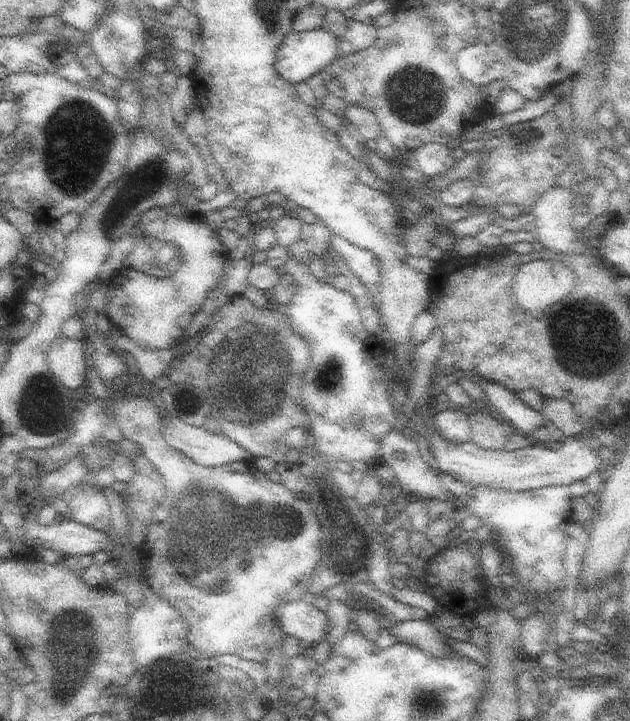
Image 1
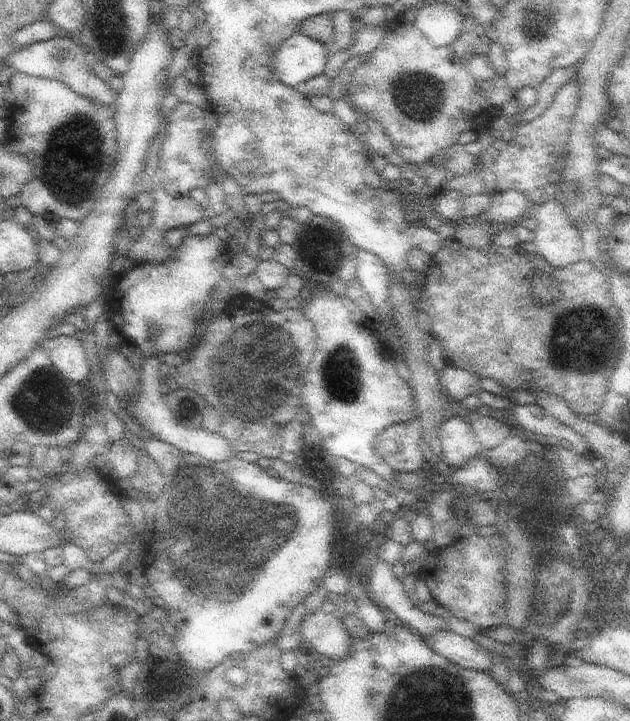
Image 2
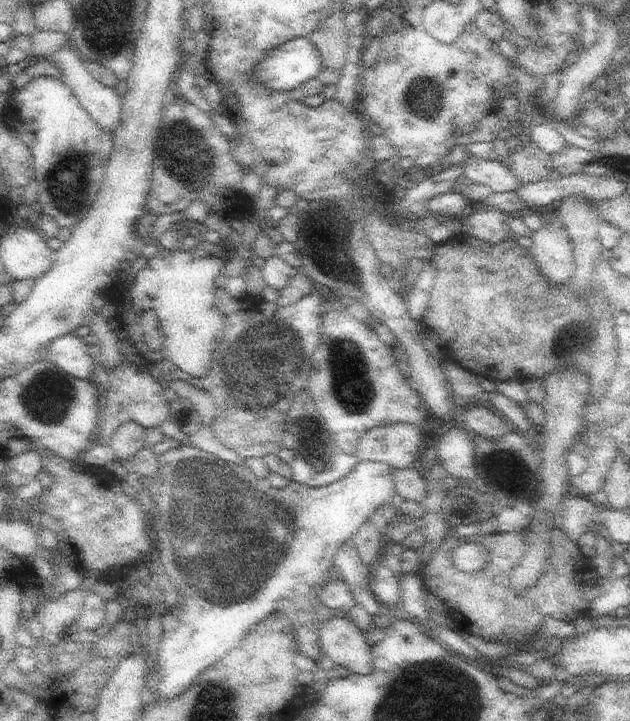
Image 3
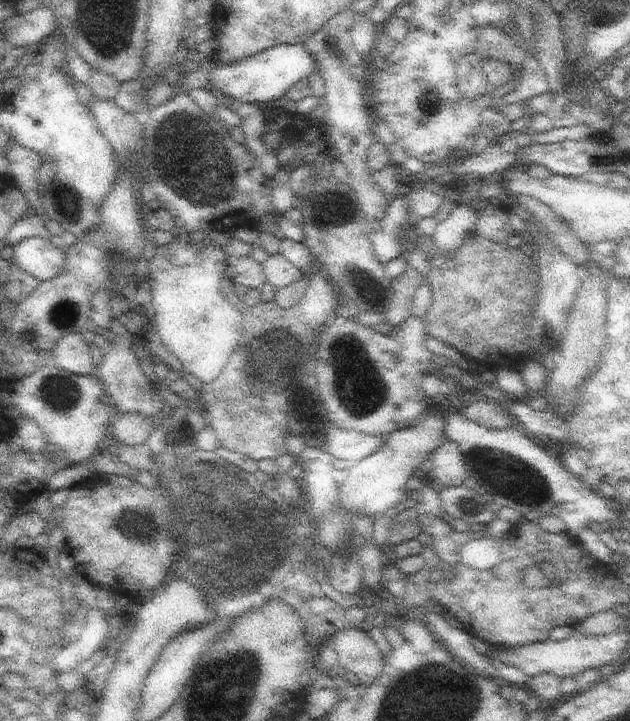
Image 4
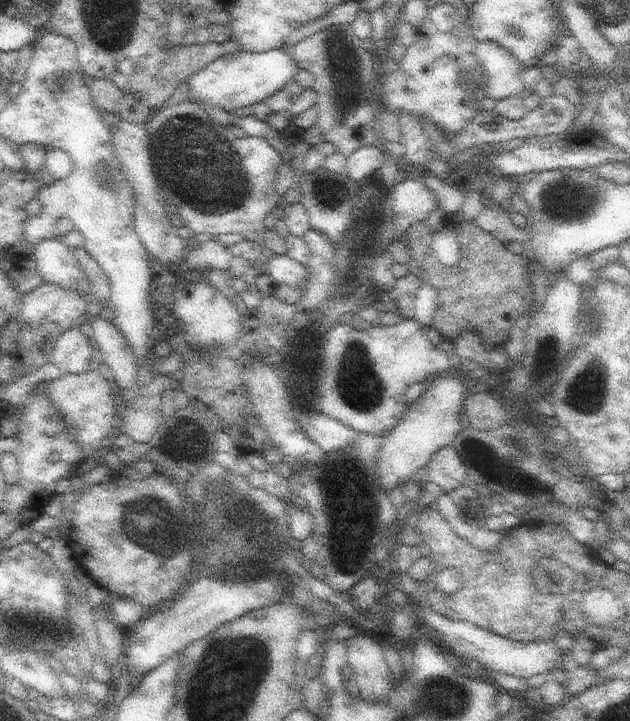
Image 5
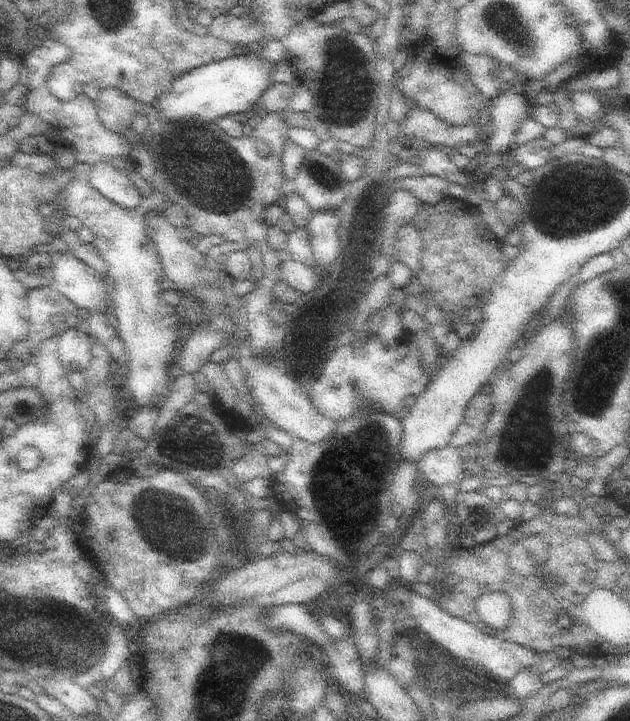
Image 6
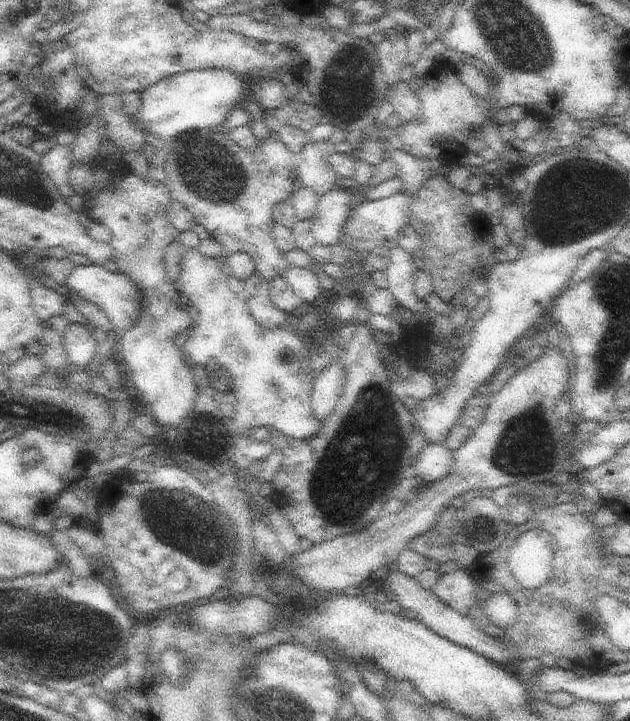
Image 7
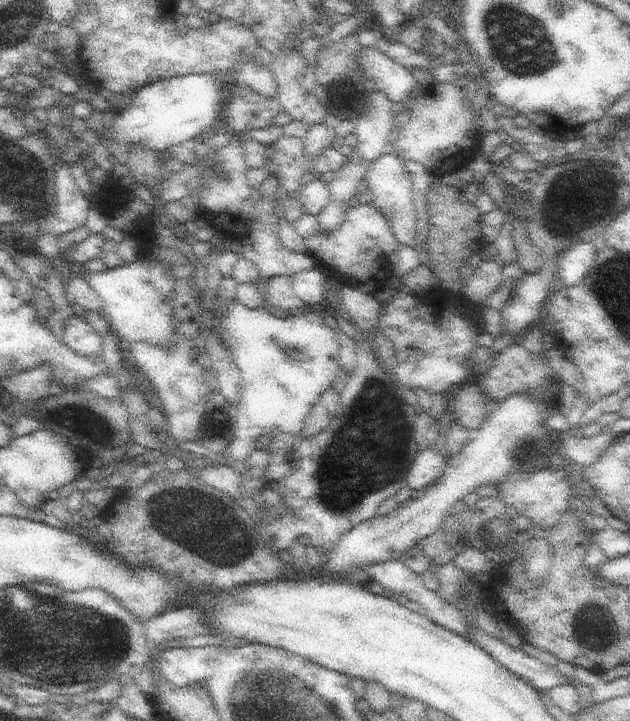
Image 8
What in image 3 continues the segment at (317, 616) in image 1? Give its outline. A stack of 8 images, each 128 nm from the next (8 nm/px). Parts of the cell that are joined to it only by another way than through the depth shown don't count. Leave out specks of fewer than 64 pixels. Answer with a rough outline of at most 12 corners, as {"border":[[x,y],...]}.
{"border":[[352,621],[320,624],[322,652],[337,668],[372,674],[373,646]]}

